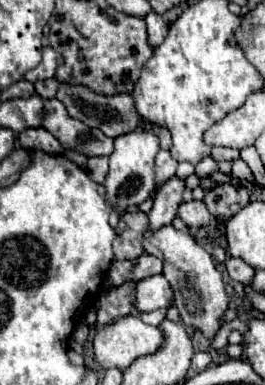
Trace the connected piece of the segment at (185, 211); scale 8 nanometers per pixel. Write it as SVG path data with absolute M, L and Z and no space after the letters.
M188 201L178 207L178 217L190 227L190 229L202 229L212 223L210 211L204 207L204 201Z

